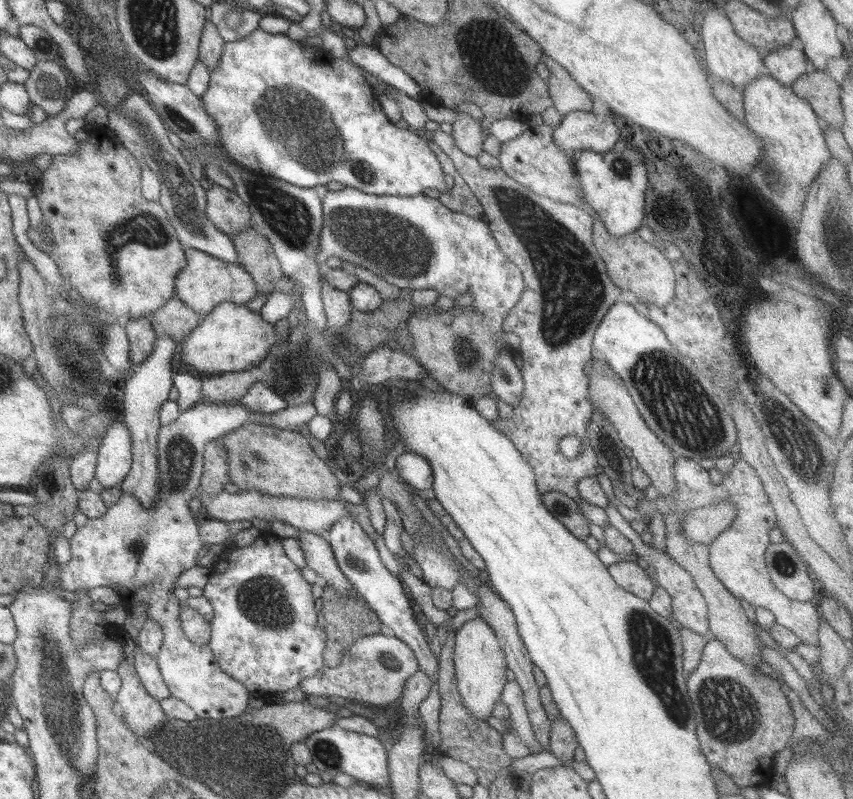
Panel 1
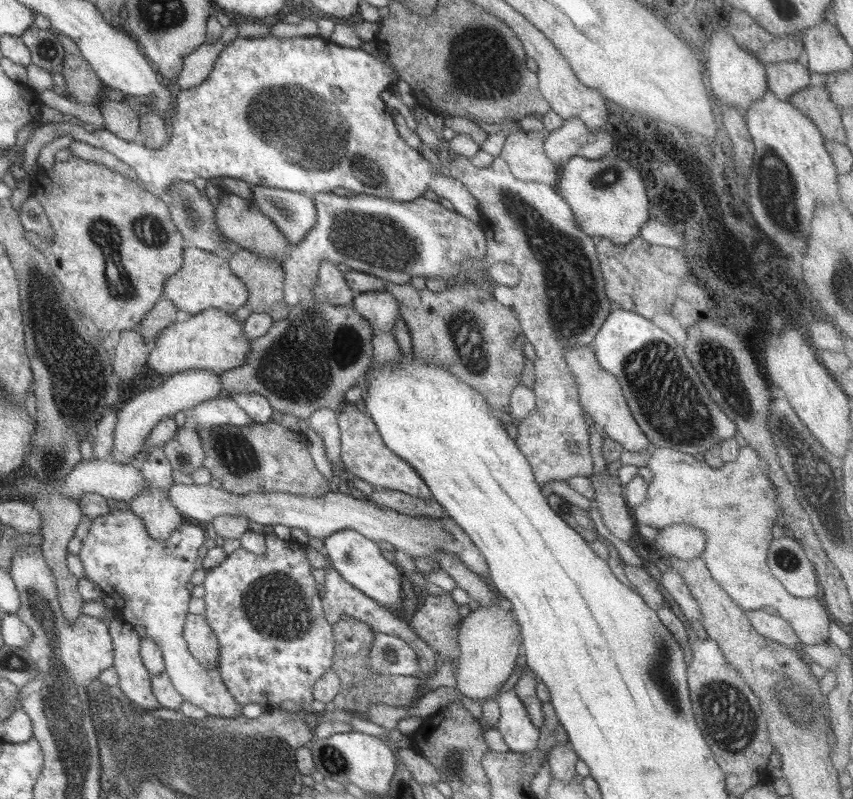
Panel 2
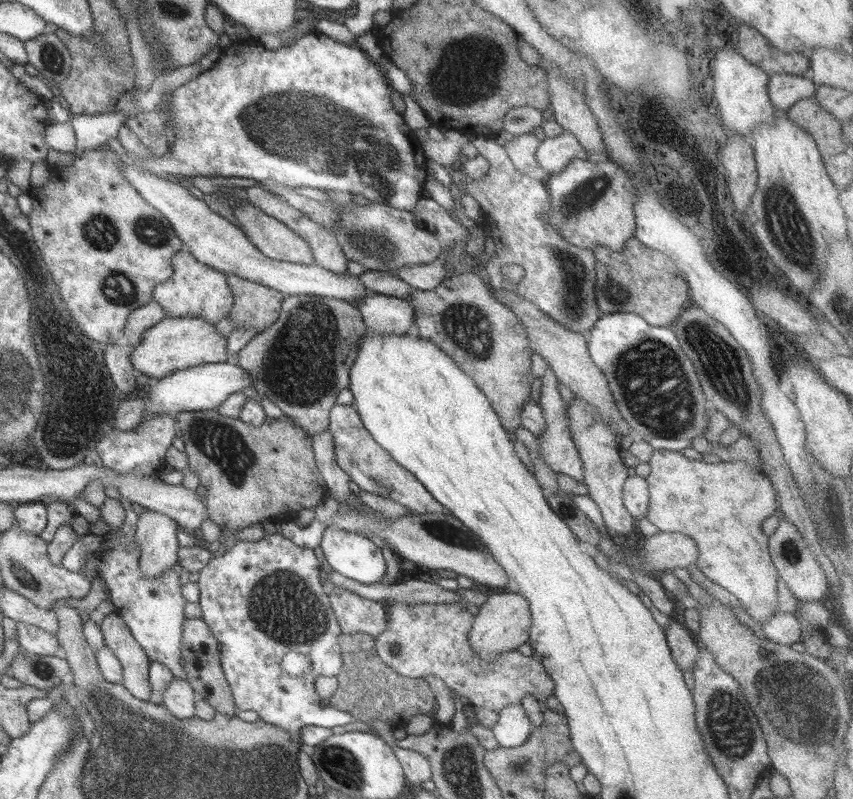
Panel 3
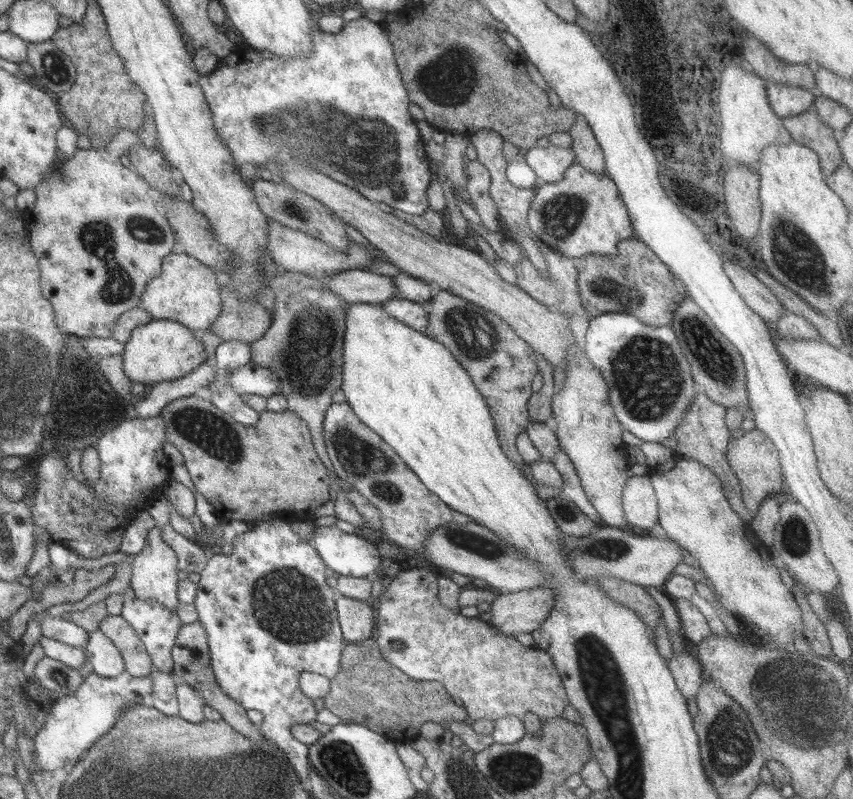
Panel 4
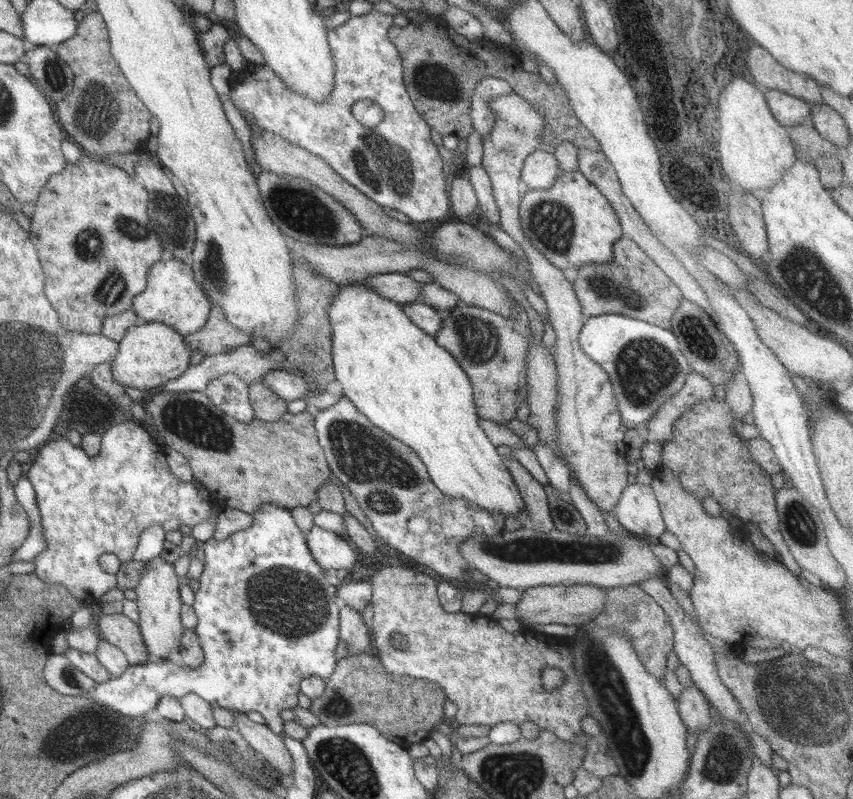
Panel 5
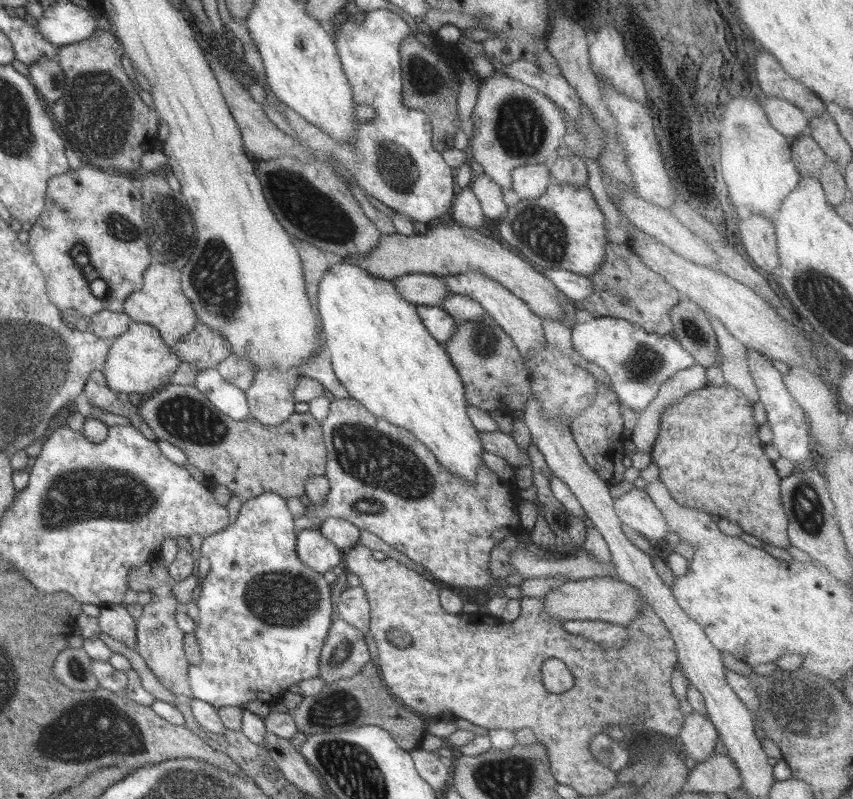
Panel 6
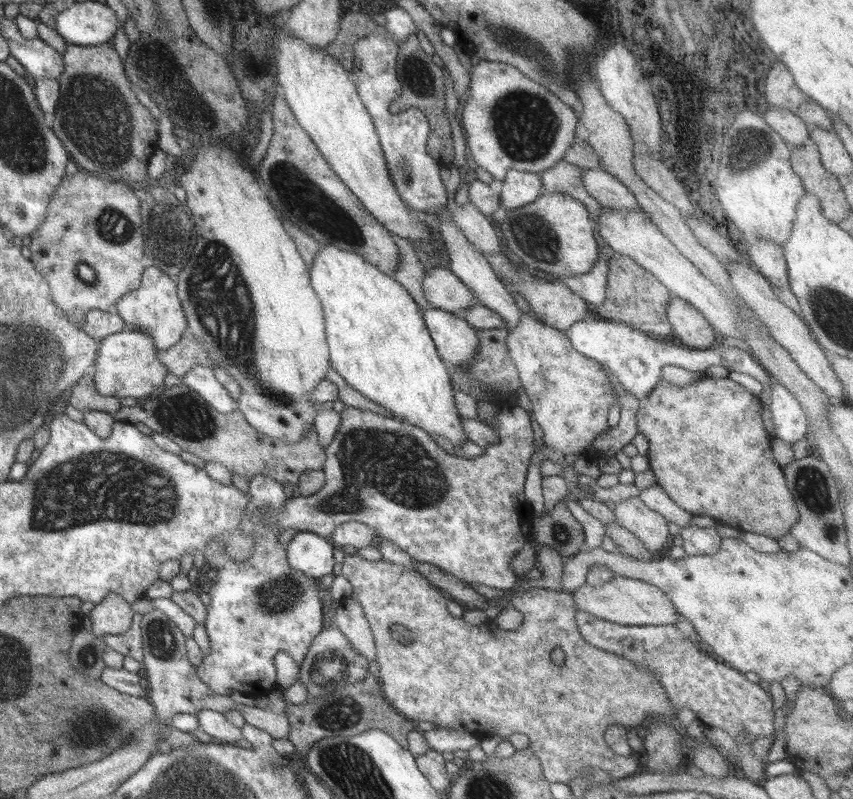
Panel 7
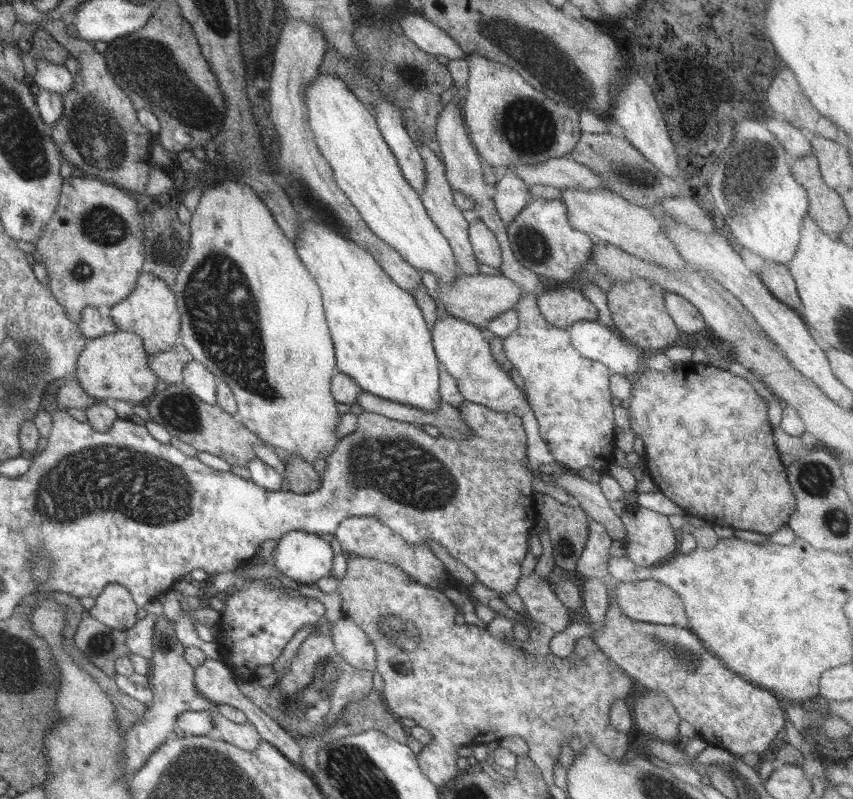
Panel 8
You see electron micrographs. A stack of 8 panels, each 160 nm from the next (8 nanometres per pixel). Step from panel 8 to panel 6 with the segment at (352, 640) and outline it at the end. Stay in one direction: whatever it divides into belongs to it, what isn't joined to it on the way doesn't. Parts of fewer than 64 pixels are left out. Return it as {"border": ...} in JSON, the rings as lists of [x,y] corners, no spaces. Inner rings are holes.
{"border":[[[348,587],[345,592],[338,596],[336,610],[340,619],[348,625],[368,633],[370,629],[370,604],[366,597],[366,591],[360,587]]]}

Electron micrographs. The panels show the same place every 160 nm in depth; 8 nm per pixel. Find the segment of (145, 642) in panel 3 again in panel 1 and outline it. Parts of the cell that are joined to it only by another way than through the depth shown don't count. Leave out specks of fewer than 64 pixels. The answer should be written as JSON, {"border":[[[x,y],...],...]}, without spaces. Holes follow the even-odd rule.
{"border":[[[198,402],[188,408],[186,410],[180,411],[179,417],[172,424],[167,424],[166,426],[162,426],[159,430],[159,437],[157,440],[158,447],[158,470],[159,470],[159,496],[157,496],[157,500],[155,500],[155,504],[151,506],[151,508],[144,508],[137,498],[130,494],[126,494],[121,491],[120,500],[116,504],[107,507],[107,511],[104,513],[104,516],[101,516],[97,519],[89,519],[89,521],[83,526],[77,529],[77,531],[73,534],[73,537],[69,539],[69,543],[71,544],[70,550],[71,560],[67,564],[58,564],[58,588],[62,588],[62,590],[66,591],[78,591],[80,589],[90,590],[92,588],[99,587],[107,587],[113,589],[121,596],[121,605],[129,611],[134,605],[145,605],[146,606],[146,614],[149,619],[152,619],[160,625],[163,631],[164,639],[162,641],[162,648],[159,649],[158,656],[156,658],[161,675],[165,680],[165,684],[168,686],[170,690],[170,694],[173,698],[178,700],[182,700],[185,704],[192,707],[200,720],[203,719],[212,719],[215,721],[219,721],[221,718],[234,718],[240,716],[242,713],[248,710],[249,702],[252,698],[246,687],[242,685],[242,683],[238,683],[238,680],[234,680],[234,677],[228,676],[219,665],[217,661],[217,657],[206,644],[194,644],[193,641],[186,639],[184,632],[182,631],[181,621],[180,621],[180,609],[181,609],[181,601],[176,598],[174,591],[177,589],[174,586],[174,583],[178,581],[178,577],[182,574],[182,572],[190,570],[197,566],[198,553],[202,548],[206,547],[203,543],[203,540],[200,536],[200,531],[198,524],[196,524],[195,515],[192,511],[190,511],[190,507],[188,506],[188,502],[192,500],[192,498],[200,492],[200,484],[201,484],[201,476],[203,474],[203,462],[204,462],[204,451],[206,443],[209,443],[211,440],[216,440],[218,438],[227,435],[229,432],[248,424],[249,422],[262,424],[264,426],[270,426],[274,428],[279,428],[282,430],[293,430],[294,432],[300,431],[300,428],[307,424],[314,416],[317,414],[317,408],[314,406],[313,402],[309,402],[308,404],[300,404],[298,406],[288,406],[284,410],[266,414],[266,413],[255,413],[251,410],[248,410],[246,407],[243,407],[237,403],[204,403]]]}

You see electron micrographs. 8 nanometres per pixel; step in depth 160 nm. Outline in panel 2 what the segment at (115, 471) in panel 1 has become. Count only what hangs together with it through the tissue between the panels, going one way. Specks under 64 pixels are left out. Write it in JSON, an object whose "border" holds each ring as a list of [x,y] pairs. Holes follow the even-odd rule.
{"border":[[[205,368],[186,369],[184,372],[169,375],[167,380],[162,381],[162,384],[156,388],[148,388],[138,395],[128,396],[128,400],[122,401],[117,411],[117,423],[109,460],[118,464],[132,464],[132,460],[141,451],[148,435],[158,422],[180,411],[189,412],[198,404],[216,398],[221,394],[221,389],[221,375]]]}

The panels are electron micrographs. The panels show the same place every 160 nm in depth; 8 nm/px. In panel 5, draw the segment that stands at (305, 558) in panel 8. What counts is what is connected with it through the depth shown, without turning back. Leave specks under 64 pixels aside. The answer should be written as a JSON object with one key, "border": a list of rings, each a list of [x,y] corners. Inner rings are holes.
{"border":[[[316,526],[305,533],[310,555],[316,563],[328,570],[354,570],[355,564],[360,561],[356,550],[350,546],[348,539],[329,530],[322,530]]]}

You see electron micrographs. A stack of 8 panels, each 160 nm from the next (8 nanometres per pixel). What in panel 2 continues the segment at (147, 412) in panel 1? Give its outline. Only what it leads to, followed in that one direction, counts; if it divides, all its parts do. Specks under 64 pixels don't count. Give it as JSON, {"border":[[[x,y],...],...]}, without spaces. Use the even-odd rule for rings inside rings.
{"border":[[[153,446],[147,452],[146,460],[138,466],[138,470],[145,476],[147,488],[137,494],[130,502],[131,511],[142,520],[144,529],[154,540],[166,540],[186,519],[176,510],[176,507],[167,499],[167,492],[174,483],[170,462],[166,458],[162,447]]]}

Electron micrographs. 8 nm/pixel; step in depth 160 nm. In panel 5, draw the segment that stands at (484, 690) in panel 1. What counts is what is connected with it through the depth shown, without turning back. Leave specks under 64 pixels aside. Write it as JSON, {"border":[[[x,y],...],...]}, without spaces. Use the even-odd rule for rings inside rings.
{"border":[[[574,585],[574,586],[542,586],[526,589],[522,599],[514,605],[516,609],[516,620],[523,625],[524,622],[534,622],[534,624],[562,624],[565,626],[578,626],[588,621],[595,620],[598,614],[606,608],[606,594],[604,589],[594,585]]]}

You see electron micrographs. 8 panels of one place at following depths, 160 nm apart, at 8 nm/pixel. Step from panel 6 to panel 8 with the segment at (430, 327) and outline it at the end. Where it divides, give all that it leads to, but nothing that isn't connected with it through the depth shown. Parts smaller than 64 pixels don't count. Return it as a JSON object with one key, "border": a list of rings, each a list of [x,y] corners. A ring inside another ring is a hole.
{"border":[[[450,314],[444,318],[438,315],[437,321],[431,328],[431,335],[438,361],[442,364],[442,368],[456,379],[459,391],[466,401],[481,404],[494,412],[514,414],[522,419],[527,434],[527,455],[536,469],[532,471],[534,479],[542,476],[543,473],[538,470],[539,465],[554,463],[556,460],[539,433],[539,422],[527,401],[528,398],[512,381],[510,374],[496,364],[496,360],[492,357],[490,343],[482,336],[482,329]]]}

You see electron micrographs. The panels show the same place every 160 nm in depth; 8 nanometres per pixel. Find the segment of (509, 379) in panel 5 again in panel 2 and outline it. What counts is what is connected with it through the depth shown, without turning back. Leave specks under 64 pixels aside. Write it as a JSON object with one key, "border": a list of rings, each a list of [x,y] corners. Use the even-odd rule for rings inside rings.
{"border":[[[472,280],[464,282],[464,285],[452,282],[440,292],[428,288],[418,290],[410,283],[394,284],[387,281],[386,286],[386,291],[398,301],[401,319],[411,332],[413,354],[416,358],[444,367],[482,394],[490,407],[497,409],[504,418],[508,418],[510,395],[513,388],[522,383],[521,374],[527,359],[523,350],[525,336],[514,312],[498,302],[488,288]]]}

